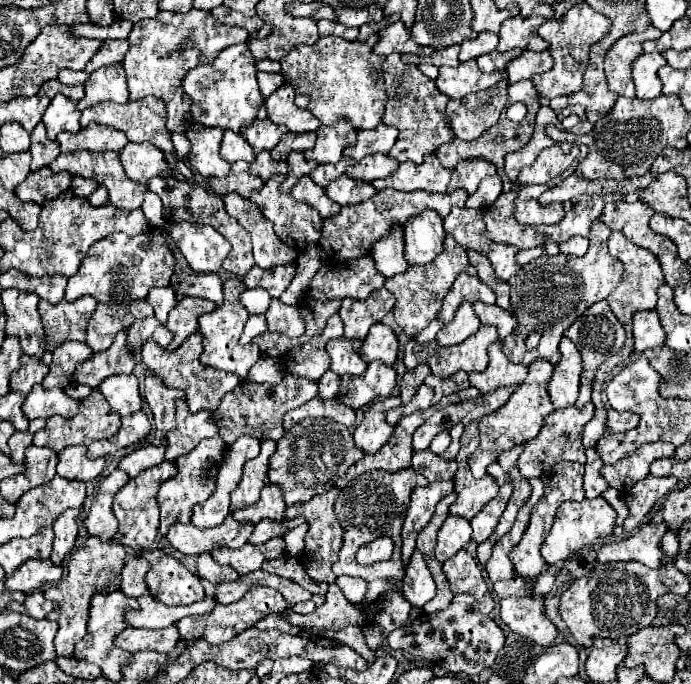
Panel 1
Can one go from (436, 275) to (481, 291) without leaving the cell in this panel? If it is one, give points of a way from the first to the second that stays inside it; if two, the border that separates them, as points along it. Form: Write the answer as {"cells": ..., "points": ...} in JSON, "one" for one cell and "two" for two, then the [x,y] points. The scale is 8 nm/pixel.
{"cells":"two","points":[[425,329],[430,322],[437,318],[442,302],[450,288],[454,285],[456,278],[462,272],[467,272],[469,275],[477,275]]}

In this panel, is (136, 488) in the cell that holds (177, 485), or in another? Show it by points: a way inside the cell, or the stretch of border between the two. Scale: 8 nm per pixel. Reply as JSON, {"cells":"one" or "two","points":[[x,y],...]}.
{"cells":"two","points":[[159,532],[160,508],[157,496],[160,486],[177,474],[177,468],[174,463]]}

